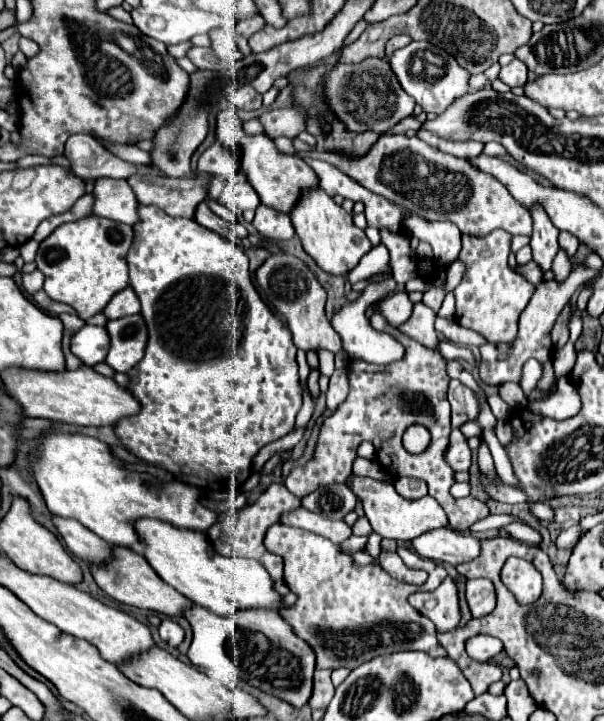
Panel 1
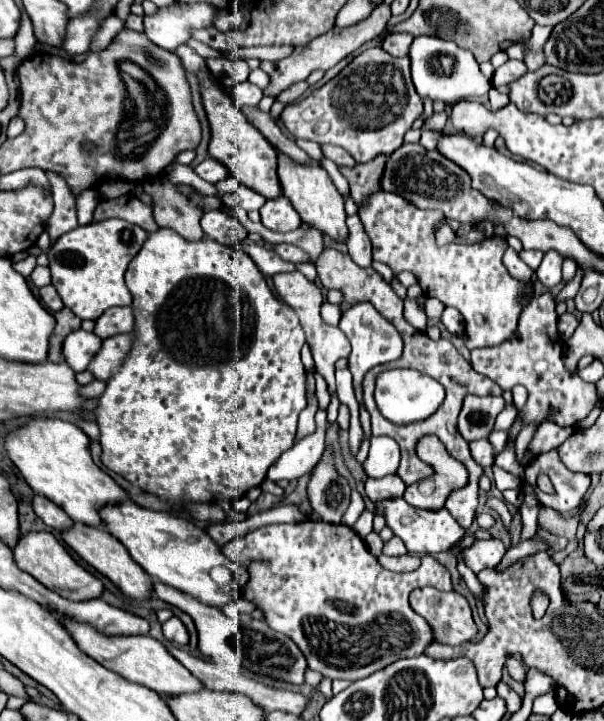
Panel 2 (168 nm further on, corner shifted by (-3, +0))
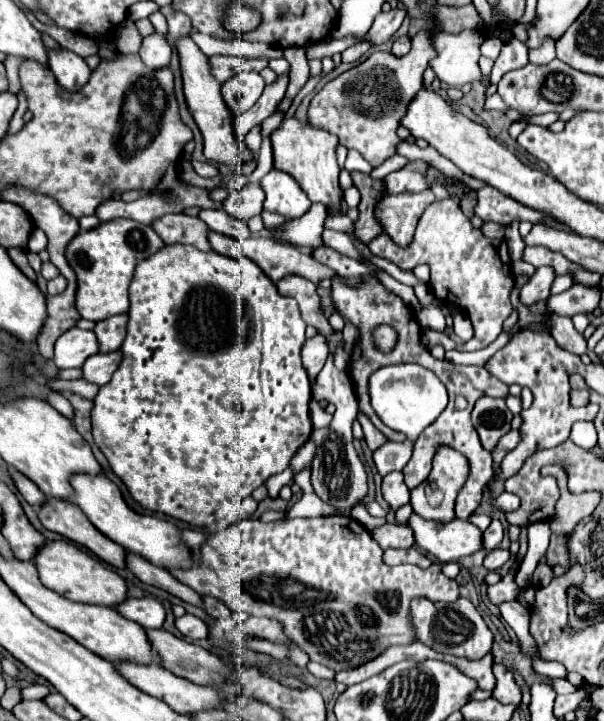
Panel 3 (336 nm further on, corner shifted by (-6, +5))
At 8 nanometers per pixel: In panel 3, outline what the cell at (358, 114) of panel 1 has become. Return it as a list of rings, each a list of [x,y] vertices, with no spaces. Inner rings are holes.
[[[436,24],[420,30],[412,38],[412,50],[402,58],[386,52],[374,52],[360,66],[330,80],[310,104],[310,124],[318,124],[318,128],[336,134],[342,146],[358,150],[372,166],[380,166],[402,142],[396,136],[396,128],[400,116],[404,116],[404,108],[408,108],[408,100],[412,100],[412,96],[422,88],[422,72],[436,56],[436,48],[432,44],[432,36],[436,32],[440,32]]]

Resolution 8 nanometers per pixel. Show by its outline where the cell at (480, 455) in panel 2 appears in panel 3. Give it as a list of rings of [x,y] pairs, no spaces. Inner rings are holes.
[[[512,430],[512,432],[508,432],[506,436],[502,436],[502,438],[500,438],[500,444],[496,446],[496,452],[492,452],[494,464],[500,466],[500,462],[504,460],[504,456],[506,456],[510,450],[514,450],[518,444],[520,444],[520,432],[518,432],[518,430]]]

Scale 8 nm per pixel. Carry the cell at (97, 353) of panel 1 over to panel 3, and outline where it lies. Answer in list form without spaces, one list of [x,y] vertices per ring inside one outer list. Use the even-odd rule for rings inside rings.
[[[72,328],[56,340],[54,364],[58,368],[82,368],[86,358],[98,352],[98,340],[92,330]]]

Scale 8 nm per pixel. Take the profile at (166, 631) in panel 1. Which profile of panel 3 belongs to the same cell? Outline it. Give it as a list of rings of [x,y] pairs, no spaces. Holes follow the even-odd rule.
[[[184,614],[182,618],[176,618],[176,628],[186,638],[192,638],[192,640],[202,640],[202,638],[208,638],[208,634],[210,634],[210,628],[206,626],[206,622],[192,614]]]

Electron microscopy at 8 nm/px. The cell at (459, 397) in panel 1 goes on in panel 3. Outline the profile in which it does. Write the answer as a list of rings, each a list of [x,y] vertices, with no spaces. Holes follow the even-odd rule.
[[[480,398],[472,410],[474,428],[480,434],[482,446],[492,452],[506,432],[510,432],[512,412],[506,408],[502,398]]]

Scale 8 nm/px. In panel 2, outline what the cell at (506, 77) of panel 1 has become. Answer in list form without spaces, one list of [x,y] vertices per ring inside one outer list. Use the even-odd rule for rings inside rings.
[[[507,61],[505,65],[501,65],[501,67],[495,71],[491,83],[493,83],[497,89],[505,89],[505,87],[509,87],[513,81],[517,81],[519,77],[523,77],[525,73],[527,73],[527,67],[525,67],[523,61]]]

